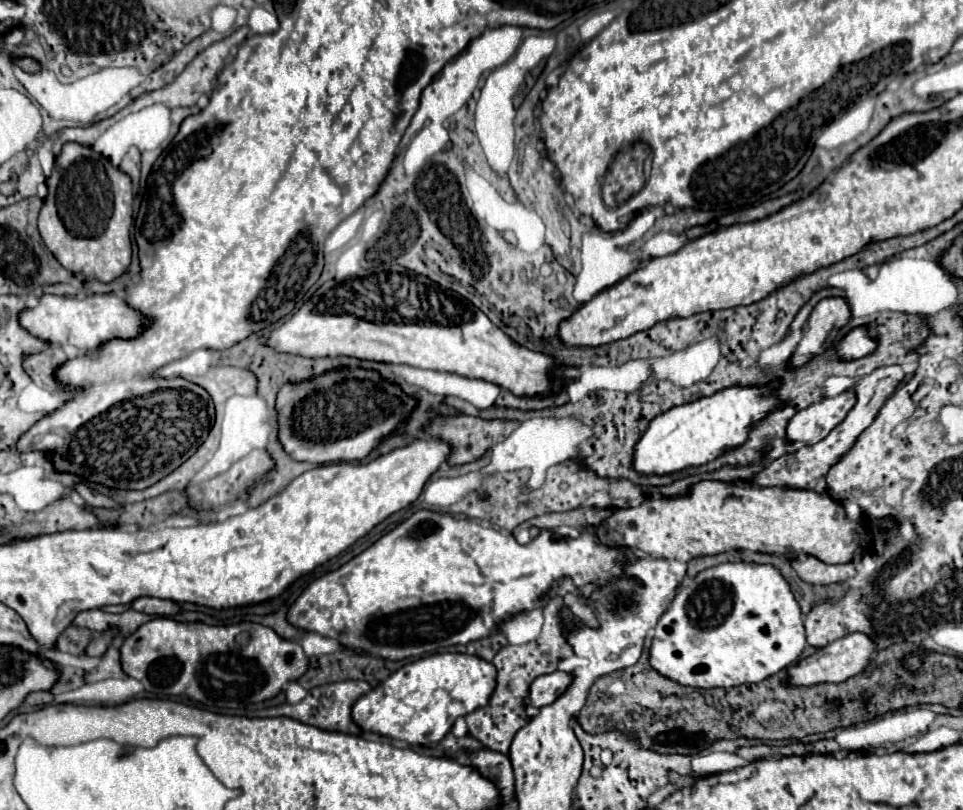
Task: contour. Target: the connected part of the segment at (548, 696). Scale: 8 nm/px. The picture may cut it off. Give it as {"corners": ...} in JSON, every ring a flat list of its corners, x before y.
{"corners":[[561,670,539,676,531,684,531,690,529,690,531,706,541,708,541,706,547,706,547,704,555,702,569,688,571,682,573,682,573,676,569,672,561,672]]}

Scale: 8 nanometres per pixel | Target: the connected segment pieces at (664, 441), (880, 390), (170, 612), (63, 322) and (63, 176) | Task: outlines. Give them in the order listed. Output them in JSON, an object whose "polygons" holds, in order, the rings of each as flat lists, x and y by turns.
{"polygons":[[[775,378,763,386,729,386,711,396,701,396,693,402,673,406,655,416,639,442,633,446,633,468,639,474,667,476,685,468,703,466,721,454,745,444,755,422,771,412,783,410,785,402,777,396,783,380]],[[895,364,895,366,883,366,877,368,875,372,871,372,869,376,861,378,855,384,855,392,857,392,857,404,853,406,853,410,849,412,849,416,837,426,833,428,833,432,829,432,823,440,819,440,817,444,799,444,797,446,797,456,785,456,781,454,773,464,769,464,769,468,763,468,753,484,757,486,779,486,779,488,797,488,797,490,813,490,817,486,819,480,823,480,827,476,827,472,831,470,831,466,835,466,857,442,859,434,875,420,877,412,881,410,883,402,893,394,893,390,899,386,899,382,905,378,905,370,903,366]],[[143,596,131,602,131,608,145,612,149,616,175,616,179,612,177,604,171,600,161,600,161,598,151,598,151,596]],[[43,294,37,306,23,308,19,312,19,324,29,334,47,340,49,344,71,344,81,350,93,350,111,338,133,338,141,332,141,328,145,328,145,322,147,320,143,316,137,316,137,312,133,312,133,308,115,294,91,294,85,298]],[[67,142,47,178,47,188,49,194,39,212,39,232,45,246,73,274,83,272,101,282,119,278,131,262,131,178,91,146]]]}

